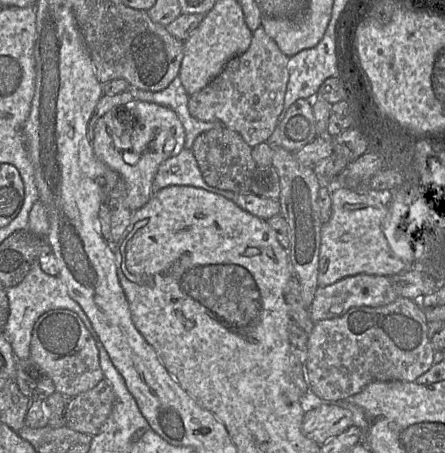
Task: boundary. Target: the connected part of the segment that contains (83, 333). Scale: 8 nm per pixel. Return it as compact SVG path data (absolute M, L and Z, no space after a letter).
M53 309L36 321L30 345L30 358L51 378L55 390L75 397L94 388L102 379L99 352L80 317L69 309Z

